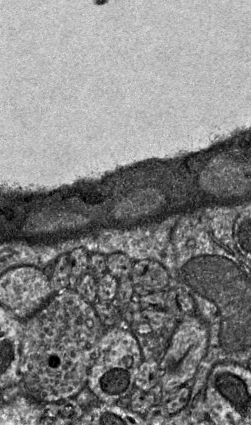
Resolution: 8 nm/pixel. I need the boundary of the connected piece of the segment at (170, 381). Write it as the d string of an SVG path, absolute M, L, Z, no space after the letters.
M197 314L178 323L159 362L158 380L162 393L191 383L207 353L208 341L207 324Z

